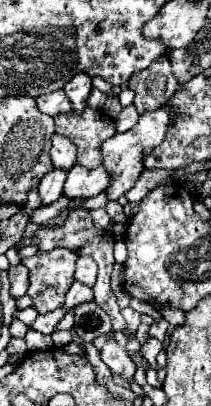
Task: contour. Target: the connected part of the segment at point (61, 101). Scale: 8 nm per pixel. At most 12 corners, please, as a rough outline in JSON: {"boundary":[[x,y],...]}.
{"boundary":[[64,89],[36,99],[38,109],[50,117],[70,111]]}

